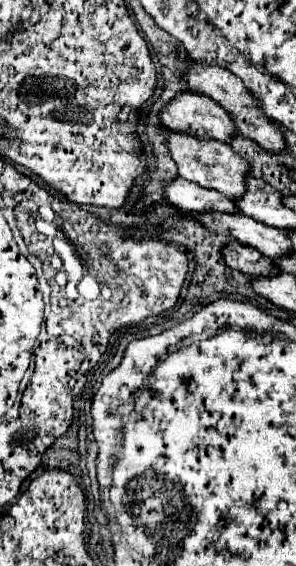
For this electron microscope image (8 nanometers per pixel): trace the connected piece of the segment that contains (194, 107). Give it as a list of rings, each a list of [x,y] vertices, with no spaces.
[[[180,93],[164,111],[162,123],[186,135],[198,139],[218,139],[230,143],[238,137],[238,129],[228,111],[224,111],[216,101],[204,95]]]

